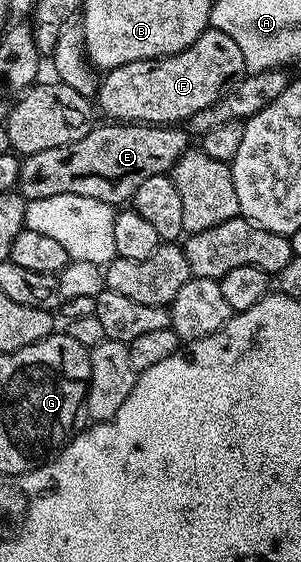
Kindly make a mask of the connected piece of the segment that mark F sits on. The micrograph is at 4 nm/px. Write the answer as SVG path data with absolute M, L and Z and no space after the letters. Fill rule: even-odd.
M210 26L179 54L108 69L97 85L95 104L109 122L173 126L223 98L245 75L243 53L237 43Z

